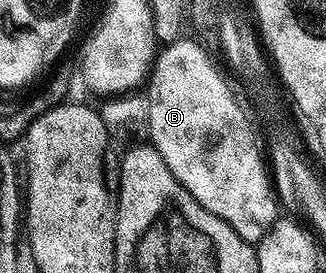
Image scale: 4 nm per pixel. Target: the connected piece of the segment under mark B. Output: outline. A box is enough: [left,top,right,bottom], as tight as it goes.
[147,37,279,245]

